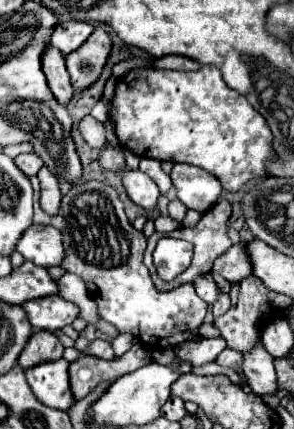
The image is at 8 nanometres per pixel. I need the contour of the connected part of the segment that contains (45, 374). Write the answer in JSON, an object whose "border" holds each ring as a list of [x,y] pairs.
{"border":[[[56,359],[52,363],[40,363],[38,367],[24,369],[26,381],[32,393],[48,407],[68,411],[74,403],[68,383],[68,361]]]}

